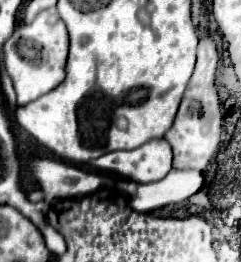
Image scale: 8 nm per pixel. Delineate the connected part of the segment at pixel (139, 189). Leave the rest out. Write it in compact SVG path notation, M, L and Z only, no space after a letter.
M170 169L164 179L152 183L134 183L126 179L116 181L116 187L126 197L128 205L140 213L182 203L198 193L202 185L204 175L196 169Z

